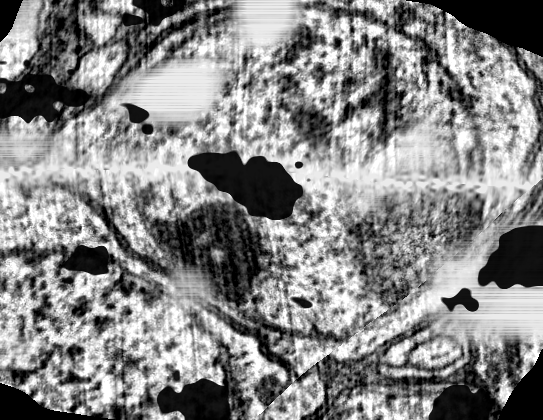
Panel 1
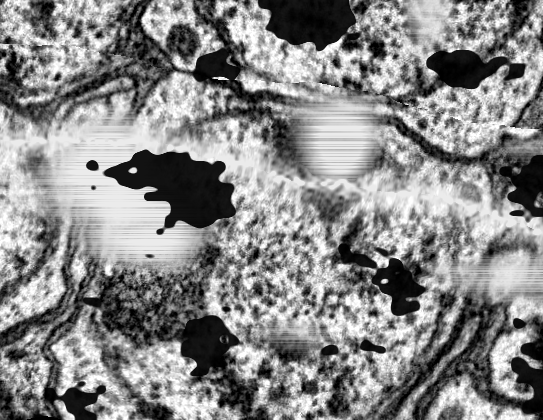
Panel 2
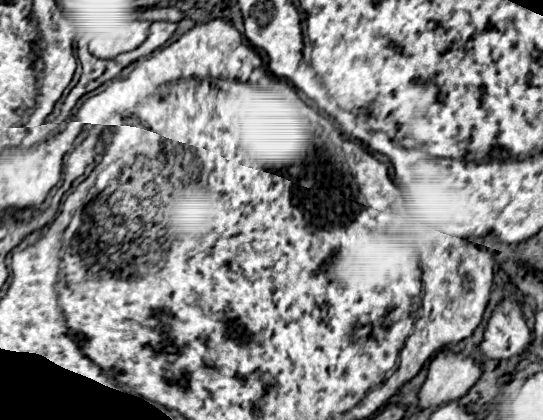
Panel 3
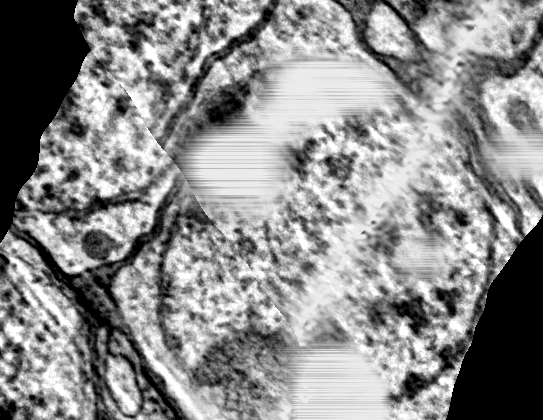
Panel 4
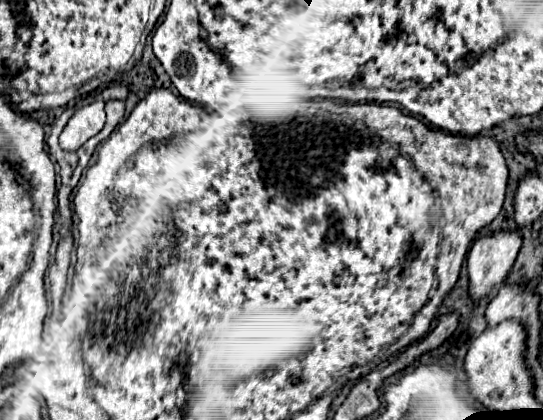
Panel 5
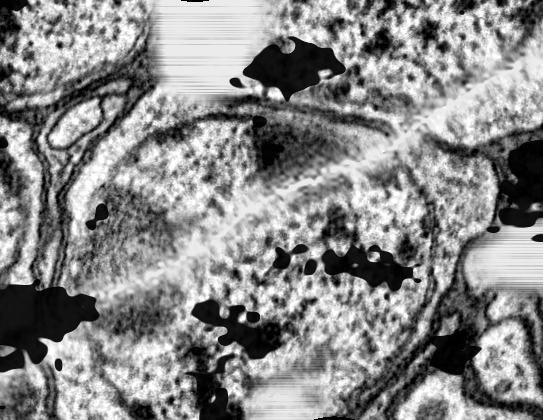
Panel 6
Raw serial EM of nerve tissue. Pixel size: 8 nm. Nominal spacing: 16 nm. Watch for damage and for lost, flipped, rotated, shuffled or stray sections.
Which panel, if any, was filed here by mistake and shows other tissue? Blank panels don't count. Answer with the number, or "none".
none

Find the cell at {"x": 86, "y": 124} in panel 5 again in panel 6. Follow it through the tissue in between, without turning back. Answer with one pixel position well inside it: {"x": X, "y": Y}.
{"x": 82, "y": 118}

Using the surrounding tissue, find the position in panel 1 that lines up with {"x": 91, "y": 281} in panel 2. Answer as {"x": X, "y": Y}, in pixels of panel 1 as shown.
{"x": 509, "y": 222}

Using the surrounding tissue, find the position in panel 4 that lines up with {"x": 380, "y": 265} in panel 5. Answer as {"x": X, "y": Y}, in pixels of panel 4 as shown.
{"x": 339, "y": 130}

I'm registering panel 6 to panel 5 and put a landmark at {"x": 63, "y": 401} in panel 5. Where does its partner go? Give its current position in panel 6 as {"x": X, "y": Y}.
{"x": 69, "y": 372}

